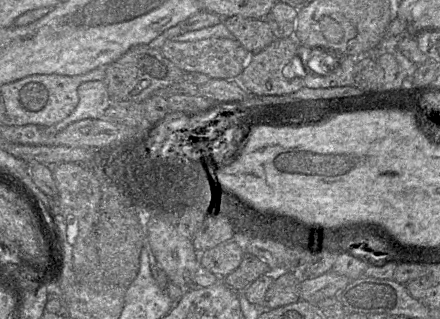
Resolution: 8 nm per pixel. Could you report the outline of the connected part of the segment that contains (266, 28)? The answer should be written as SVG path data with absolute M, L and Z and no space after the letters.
M232 16L224 17L222 22L249 54L260 52L275 40L273 31L265 19Z

